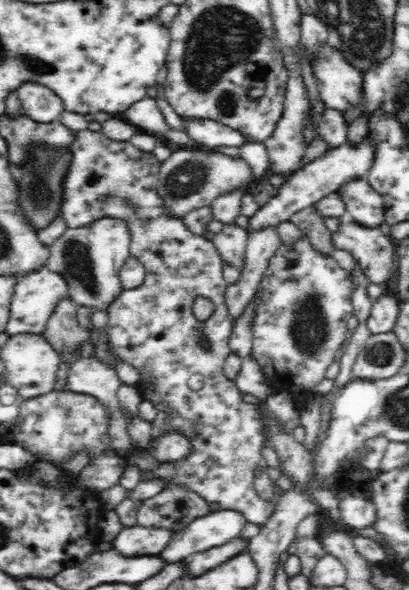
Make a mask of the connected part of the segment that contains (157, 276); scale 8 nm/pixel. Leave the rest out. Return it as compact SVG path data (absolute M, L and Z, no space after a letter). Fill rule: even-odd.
M89 130L76 133L76 139L69 147L69 152L70 164L68 165L66 175L63 176L62 180L62 202L60 209L66 225L69 228L85 227L104 217L126 220L128 222L129 232L131 232L130 255L140 260L140 263L145 267L145 279L142 280L140 285L134 288L129 288L128 290L123 290L121 294L106 305L108 322L105 326L105 332L108 341L110 342L113 351L117 353L121 359L127 361L127 363L130 363L138 370L140 379L135 387L138 389L143 399L152 402L154 408L157 410L155 418L150 425L152 428L152 434L150 437L153 437L153 441L155 441L155 437L161 437L161 435L165 435L165 433L173 433L174 431L175 433L181 433L181 435L187 437L192 443L192 450L184 458L173 461L173 463L159 463L155 471L151 471L151 473L143 473L141 477L143 477L143 480L161 479L161 481L165 481L165 485L181 485L183 490L193 491L193 493L199 495L209 503L215 502L219 504L221 508L236 509L243 513L248 522L254 523L254 525L263 529L267 520L273 515L275 509L273 504L261 500L261 497L259 497L254 488L254 480L256 479L255 471L261 461L262 456L260 449L265 441L265 437L262 434L262 423L260 422L261 416L257 406L255 404L247 403L241 397L242 392L239 391L234 380L229 379L224 372L226 357L232 352L229 347L228 339L231 335L235 319L230 317L226 307L224 298L226 282L223 278L224 263L216 245L212 241L207 240L205 236L198 236L191 233L189 229L184 226L181 218L171 218L170 215L166 213L166 210L163 209L162 197L157 192L158 173L162 163L155 158L152 152L141 151L130 141L113 141L108 139L100 131ZM197 297L207 297L207 299L210 299L213 302L213 305L215 305L215 309L207 321L199 321L199 319L195 318L195 314L193 314L191 307L193 307L193 301L195 301ZM201 337L207 339L209 349L205 349L205 347L201 345Z

